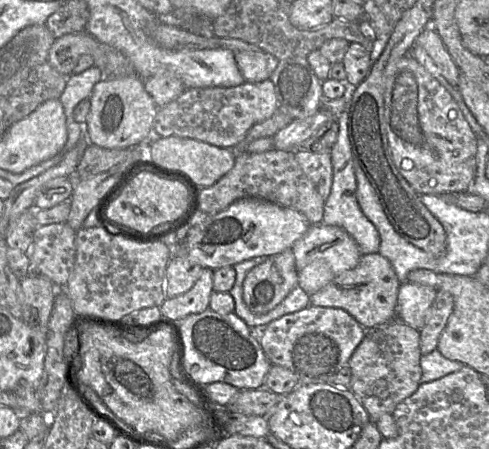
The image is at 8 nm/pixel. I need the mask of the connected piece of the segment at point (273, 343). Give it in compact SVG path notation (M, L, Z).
M309 305L306 308L286 314L270 322L257 337L260 345L271 364L285 367L299 378L299 385L332 384L336 374L345 366L366 335L363 328L347 311L341 308L320 307Z

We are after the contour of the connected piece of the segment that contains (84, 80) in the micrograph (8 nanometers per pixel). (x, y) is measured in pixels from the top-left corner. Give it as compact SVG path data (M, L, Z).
M92 66L79 74L67 77L67 84L60 96L65 118L73 118L75 107L84 99L90 98L94 86L104 79L104 72L98 66Z

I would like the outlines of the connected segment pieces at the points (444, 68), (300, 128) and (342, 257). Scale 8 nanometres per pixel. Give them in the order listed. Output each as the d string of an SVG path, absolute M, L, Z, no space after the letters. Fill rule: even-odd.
M428 26L419 34L415 44L426 50L445 79L452 86L457 87L460 71L437 31L432 26Z
M320 109L313 116L292 120L286 127L273 137L273 148L282 151L295 151L310 138L317 130L334 118L331 114Z
M324 224L311 225L306 234L292 246L298 274L298 286L309 296L322 289L336 276L354 268L360 257L357 243L343 229Z

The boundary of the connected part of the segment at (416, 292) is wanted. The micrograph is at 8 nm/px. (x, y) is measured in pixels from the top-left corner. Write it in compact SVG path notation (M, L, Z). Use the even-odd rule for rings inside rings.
M410 283L400 285L397 298L397 318L410 327L421 330L436 297L434 288Z

